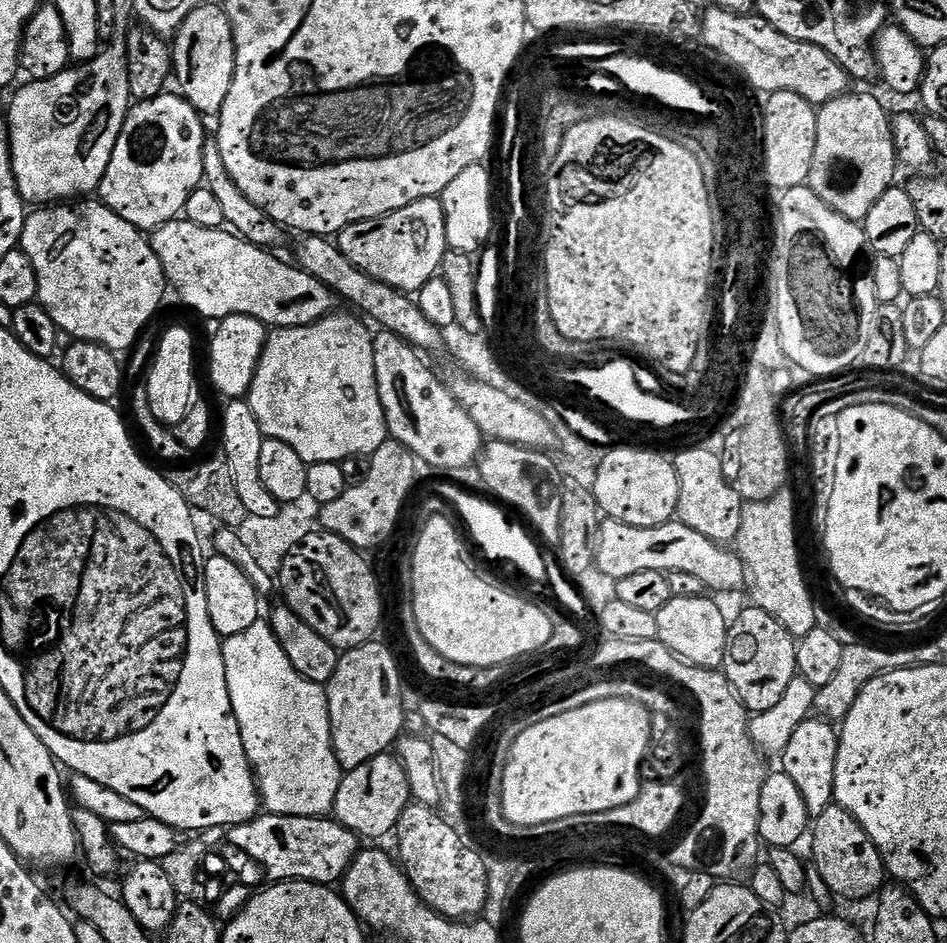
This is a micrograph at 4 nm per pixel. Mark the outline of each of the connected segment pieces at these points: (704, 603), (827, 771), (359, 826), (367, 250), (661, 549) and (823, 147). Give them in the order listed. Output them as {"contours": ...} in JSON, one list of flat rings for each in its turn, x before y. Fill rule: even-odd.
{"contours":[[[675,596,659,612,657,632,660,641,674,653,700,668,721,669,724,665,728,617,710,596]],[[809,718,794,730,786,750,778,757,782,770,792,778,806,802,807,812,811,819,822,816,824,810,835,801,834,766,838,762,838,746,840,733,835,723,824,718]],[[387,752,341,777,332,812,340,824,359,837,382,838,386,835,390,836,395,831,401,814,411,800,406,772,400,760,393,753]],[[431,196,418,202,410,202,410,206,402,206,402,210,394,210,382,218,374,218,366,222,348,224,346,230,338,234,338,243,342,254,358,270,362,270,370,278,382,282,391,288,397,288,405,294,415,294,420,291,430,278,440,272,440,263,450,251,446,238,446,214,443,199]],[[605,519,600,525,595,569,616,581,645,570,694,574,694,578,704,583,705,589,712,591,713,588,716,592,724,592,727,588,743,589,746,584,744,564,735,551,723,544,716,544,710,538,698,534,698,530,690,530,690,526,679,522,643,528]],[[845,94,834,98,830,102,819,105,816,113,816,121,818,122,818,138,814,142,814,162,810,162,810,174,808,175,807,187,814,190,814,194,818,194,818,198,822,198,822,202,826,202,826,206,830,206,830,210,834,210,842,218,863,222,866,214,870,214,870,209,874,207,874,202,878,202,878,198,882,198,882,194,886,194,888,188,893,187,896,176,896,168,898,169,898,161,896,158,896,143,892,137,892,120,886,109,880,105,880,100,876,96,852,96,853,94]]]}

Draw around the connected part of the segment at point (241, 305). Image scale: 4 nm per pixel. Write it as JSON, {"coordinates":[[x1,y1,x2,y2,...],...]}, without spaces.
{"coordinates":[[177,218,166,222,161,228,151,233,152,249,158,254,158,262,162,262,165,281,176,287,180,300,188,308,193,308,200,316,219,322,228,316,249,316,258,318,269,329,304,328,308,324,317,324,333,311,334,293,318,278,303,272,295,263,287,264,279,260,266,248,254,246,248,240,224,228,203,228,194,226,194,222]]}

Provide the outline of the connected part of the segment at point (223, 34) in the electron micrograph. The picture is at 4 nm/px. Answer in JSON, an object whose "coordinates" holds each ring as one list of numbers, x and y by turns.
{"coordinates":[[205,2,198,10,194,10,182,22,182,26,171,37,172,73,179,95,194,106,201,117,215,117,222,110,222,102,226,102,226,94,230,94,230,82,234,82,234,66,236,65,236,47,234,34,228,16,219,3]]}

